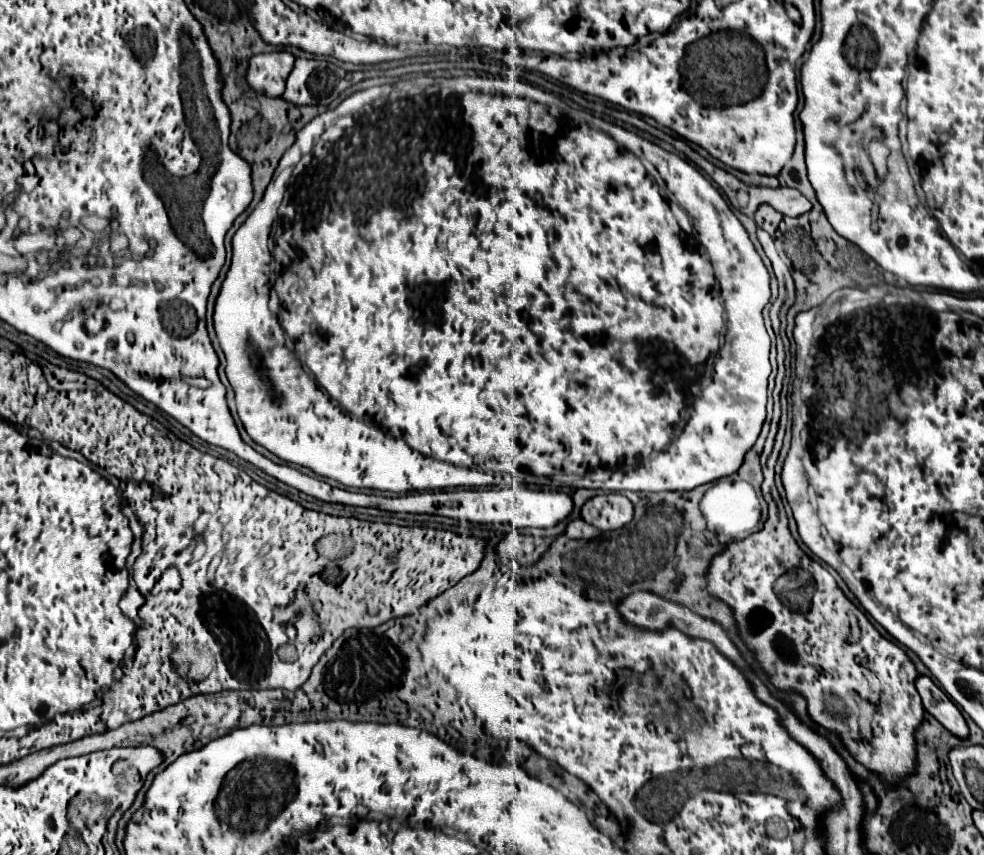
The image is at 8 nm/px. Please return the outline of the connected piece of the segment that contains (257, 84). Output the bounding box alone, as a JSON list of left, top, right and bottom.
[246,52,294,98]

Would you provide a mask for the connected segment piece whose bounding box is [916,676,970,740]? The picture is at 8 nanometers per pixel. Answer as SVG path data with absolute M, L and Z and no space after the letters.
M920 676L918 682L916 682L916 688L922 696L922 704L924 708L936 718L940 720L940 724L952 732L956 738L968 738L968 726L966 726L966 720L962 716L962 712L958 710L958 706L944 694L942 688L938 688L934 684L932 678L928 676Z

